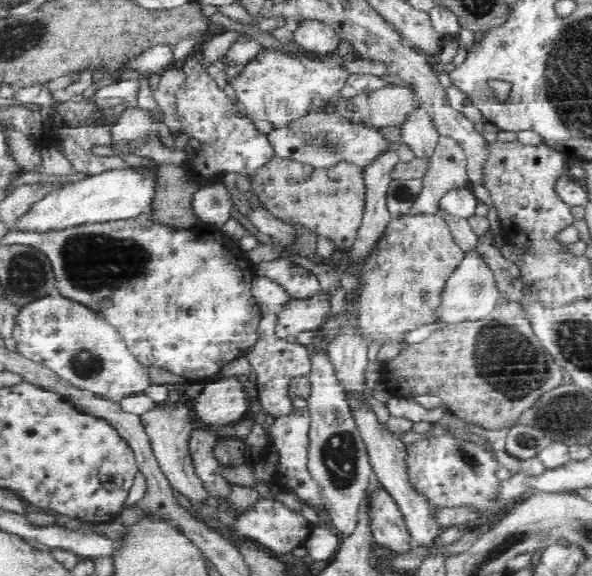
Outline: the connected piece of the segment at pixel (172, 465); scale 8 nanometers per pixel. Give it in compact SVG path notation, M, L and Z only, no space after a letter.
M182 393L178 406L173 407L173 403L157 402L156 407L147 411L140 416L143 428L151 441L152 450L154 451L156 461L164 472L166 479L170 482L171 487L187 497L195 506L207 505L206 498L210 493L202 484L201 479L197 476L193 458L189 450L191 433L195 429L194 420L189 417L189 407L185 405L190 393Z

